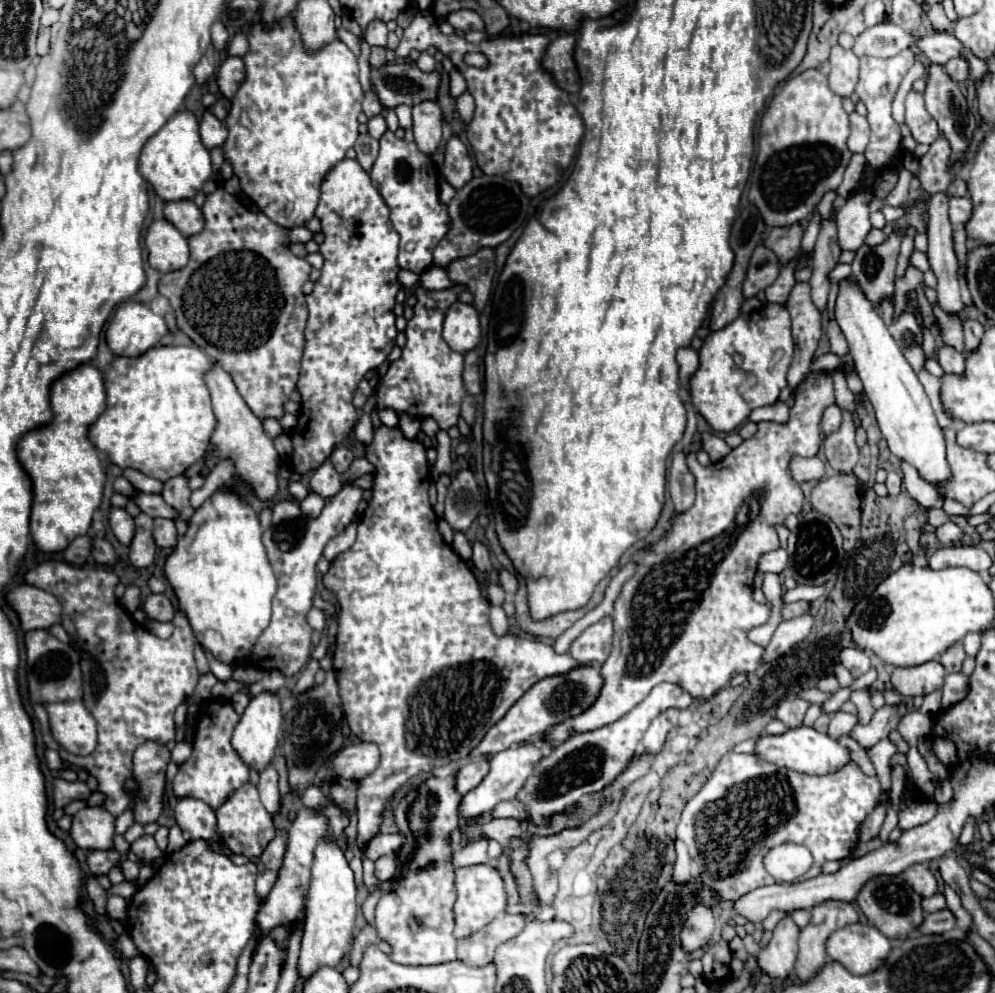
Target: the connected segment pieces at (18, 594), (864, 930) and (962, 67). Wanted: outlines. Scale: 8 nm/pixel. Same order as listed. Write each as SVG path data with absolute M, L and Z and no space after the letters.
M19 585L9 591L7 605L17 613L23 631L49 629L61 617L59 601L51 593L31 585Z
M851 923L831 933L825 943L825 951L853 975L865 975L883 965L891 951L891 943L877 927Z
M953 57L945 63L945 71L955 79L955 81L965 81L969 77L969 63L961 57Z

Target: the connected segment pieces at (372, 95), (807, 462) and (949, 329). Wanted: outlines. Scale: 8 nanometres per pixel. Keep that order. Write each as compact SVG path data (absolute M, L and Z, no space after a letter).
M371 87L367 93L365 93L365 99L363 99L363 113L367 117L375 117L383 111L383 105L379 103L379 97L377 97L377 91Z
M793 455L789 461L789 471L797 483L801 481L811 481L811 479L821 479L825 475L825 467L817 457L805 459L799 455Z
M939 305L933 307L935 317L939 321L939 329L941 329L941 337L945 345L955 347L957 351L963 351L963 321L959 319L957 313L945 313Z

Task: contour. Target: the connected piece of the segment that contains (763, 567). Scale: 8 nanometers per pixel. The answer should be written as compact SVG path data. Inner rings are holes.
M775 549L769 553L763 553L759 559L759 571L761 573L781 573L787 565L787 551Z

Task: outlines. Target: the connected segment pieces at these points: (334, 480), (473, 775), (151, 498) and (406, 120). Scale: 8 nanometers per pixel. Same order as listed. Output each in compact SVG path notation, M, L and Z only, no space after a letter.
M327 459L323 461L311 475L311 491L321 493L321 497L333 497L341 491L343 483L341 483L341 475L335 471L333 463Z
M475 759L467 765L463 765L459 771L457 771L457 791L461 795L469 793L471 789L475 789L483 777L489 773L489 761L485 759Z
M135 491L131 501L143 513L147 513L151 517L167 517L167 519L175 519L177 517L177 511L173 507L169 507L159 493L141 493L141 491Z
M397 105L395 107L395 113L397 113L397 117L399 117L399 125L405 129L405 139L413 139L411 137L411 107L407 107L407 105Z

